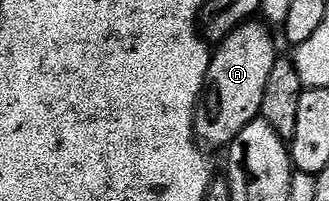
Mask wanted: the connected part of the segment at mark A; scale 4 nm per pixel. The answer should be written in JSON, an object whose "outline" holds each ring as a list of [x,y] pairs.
{"outline":[[[251,19],[231,30],[228,38],[215,46],[204,76],[204,92],[196,107],[196,135],[205,146],[231,145],[242,127],[261,116],[266,83],[278,58],[271,32],[273,30],[263,20]]]}

